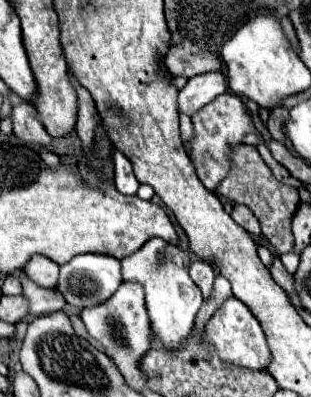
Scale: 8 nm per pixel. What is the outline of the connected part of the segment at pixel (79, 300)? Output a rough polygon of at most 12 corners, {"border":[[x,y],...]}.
{"border":[[96,253],[60,267],[56,289],[92,307],[122,283],[120,261]]}

